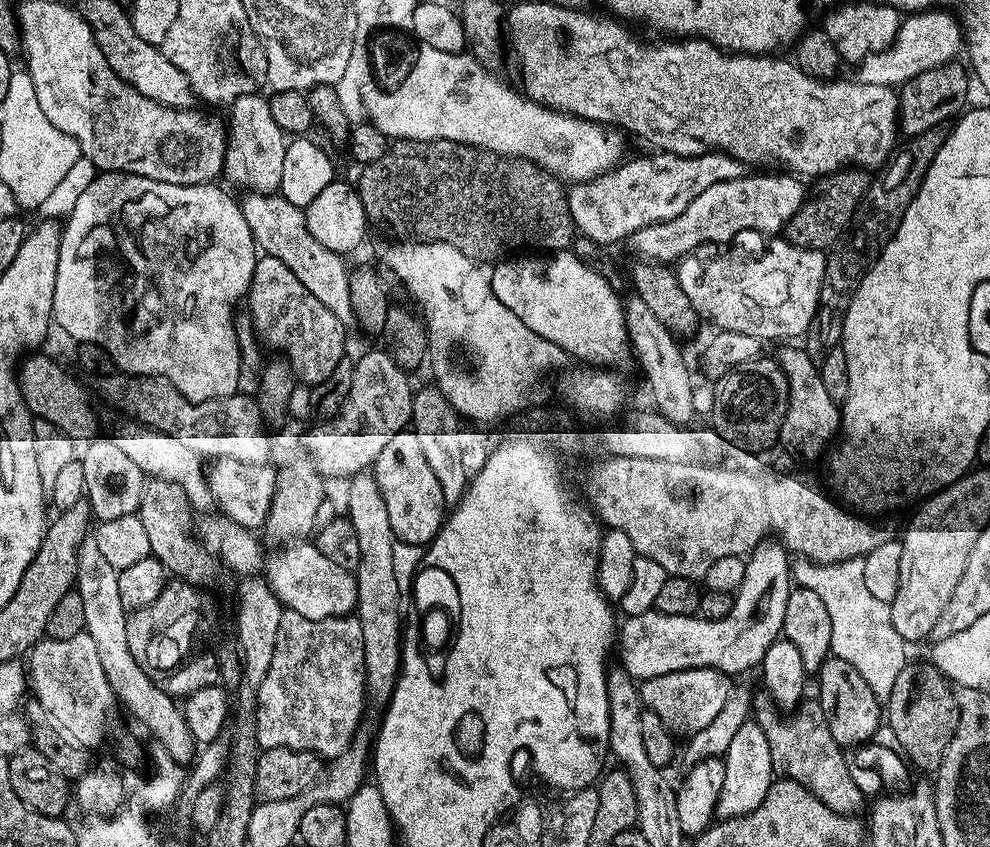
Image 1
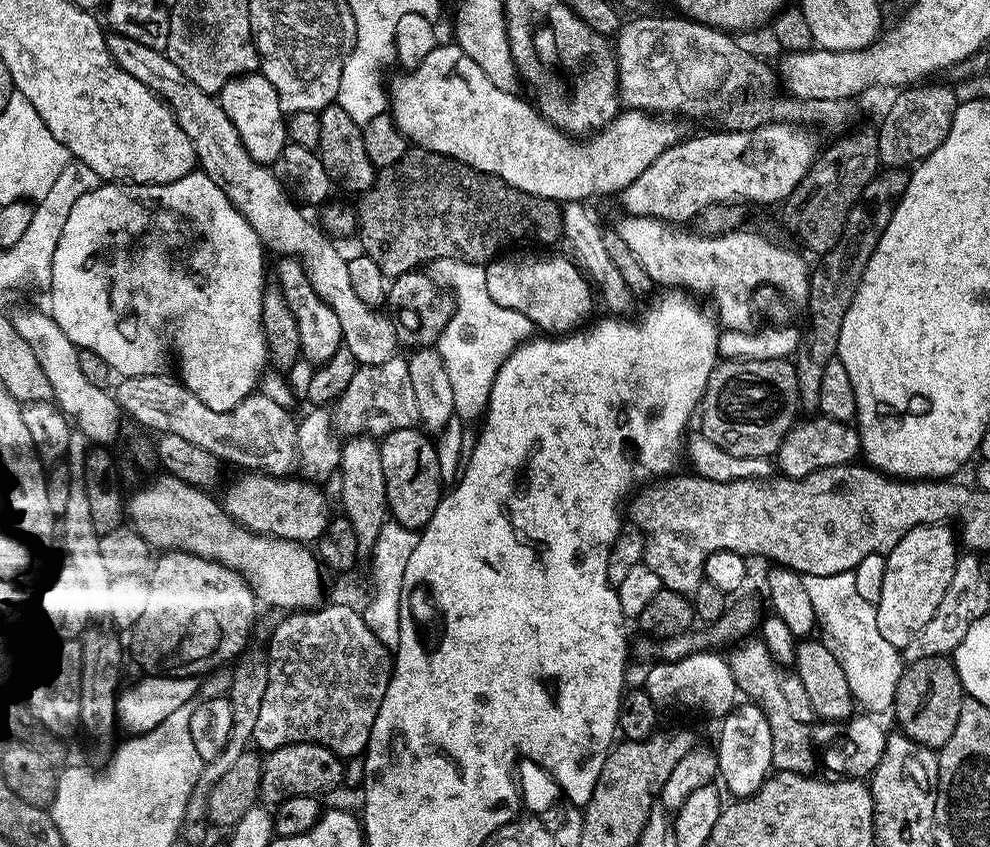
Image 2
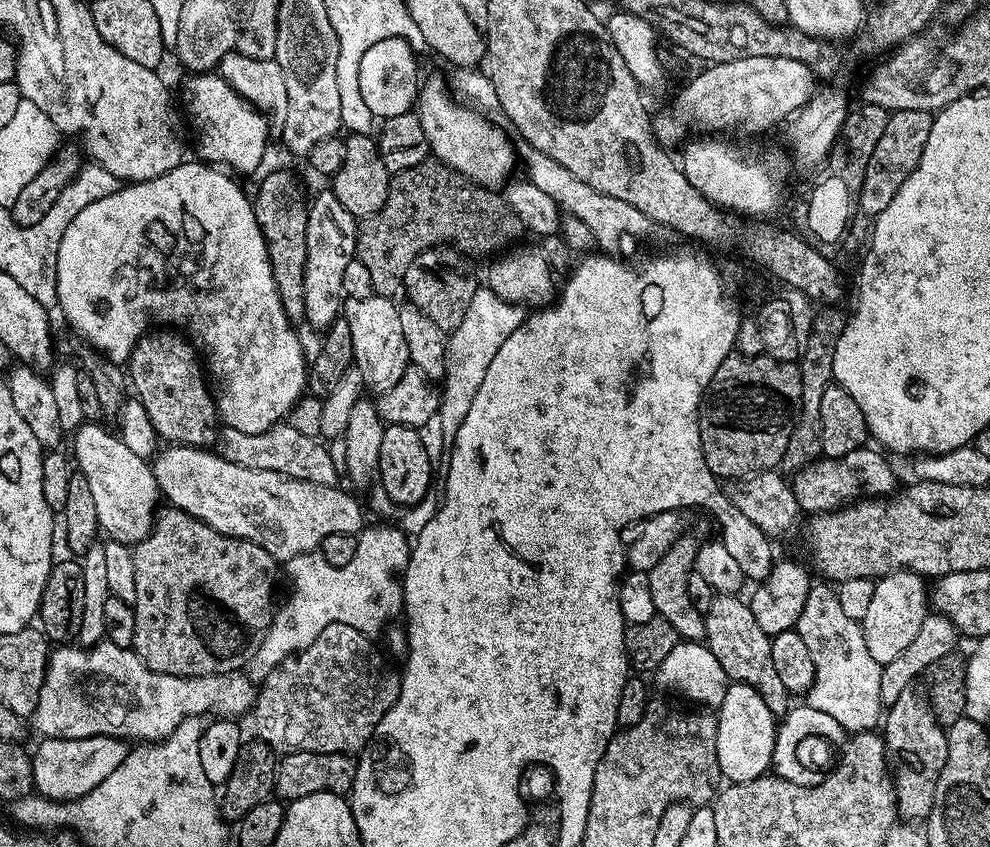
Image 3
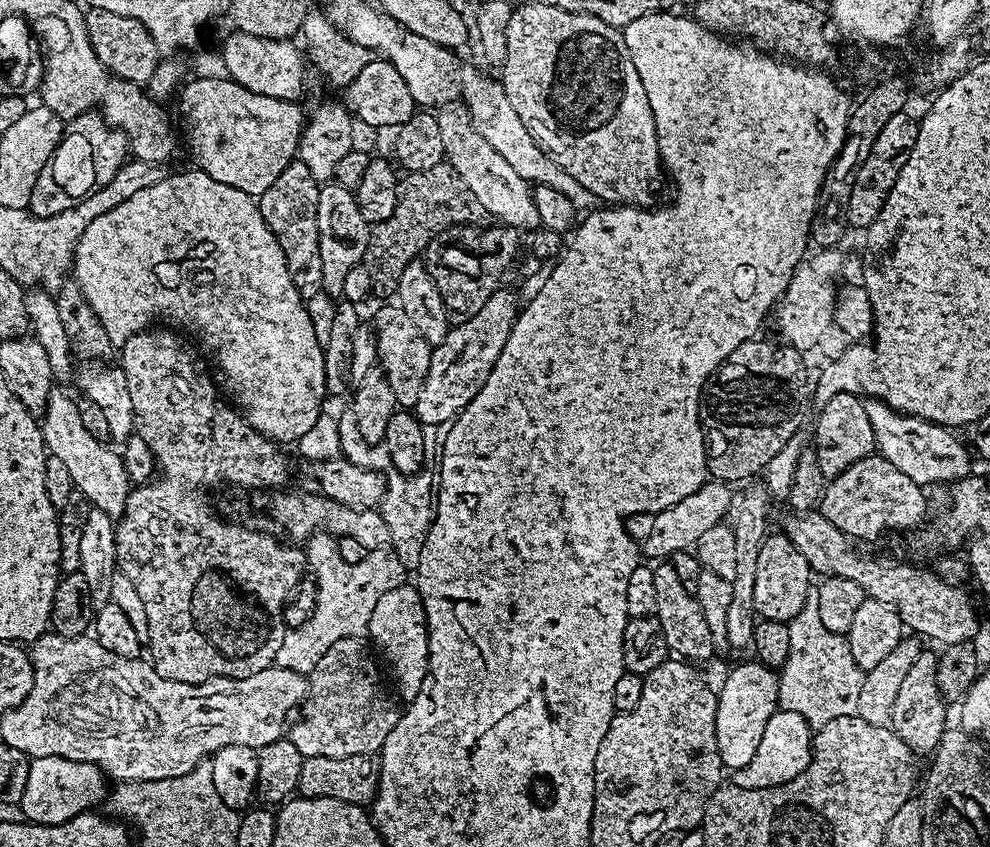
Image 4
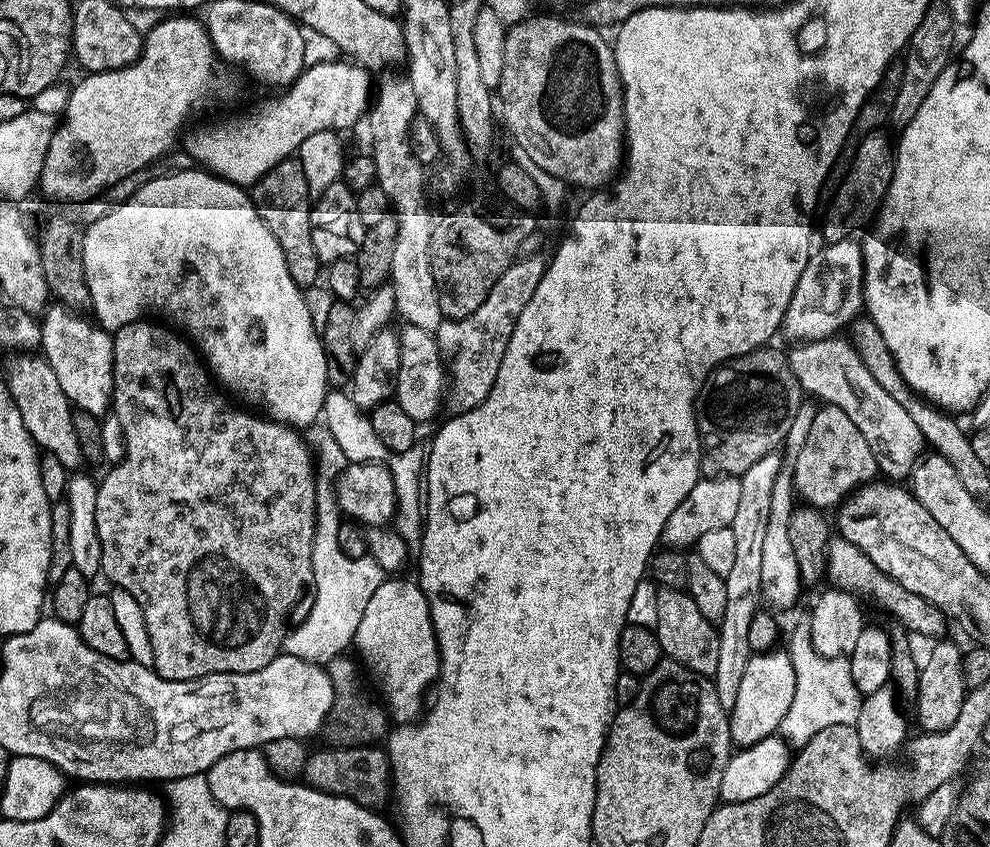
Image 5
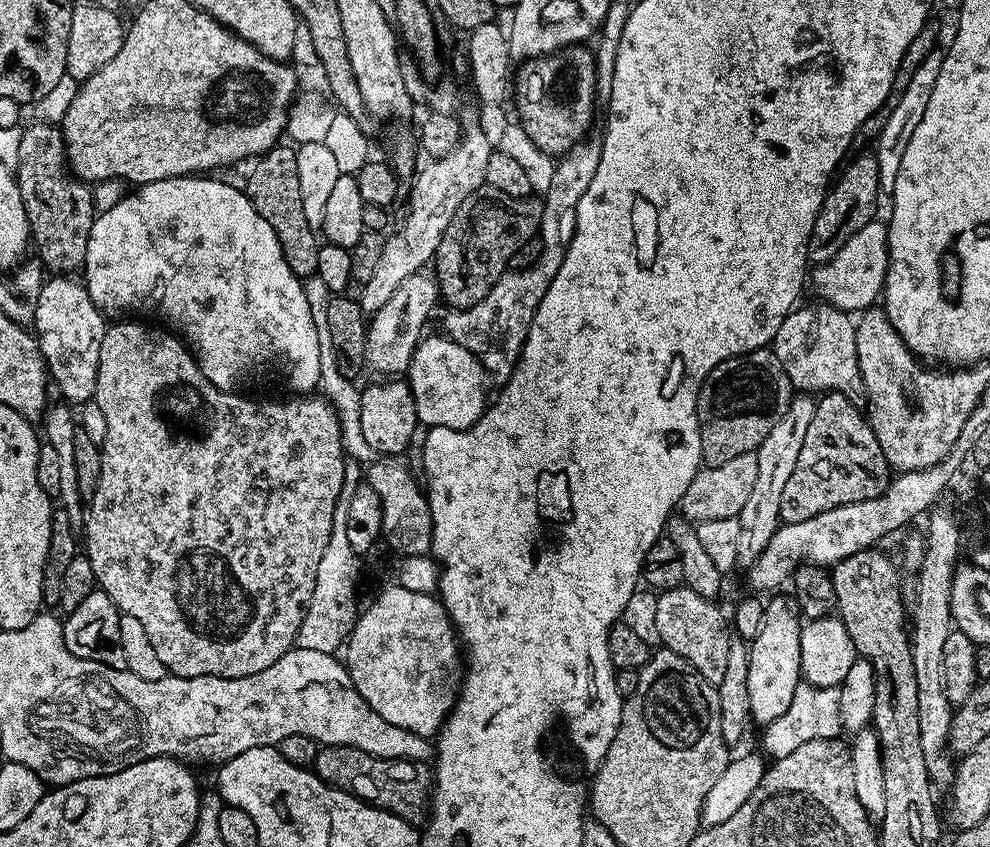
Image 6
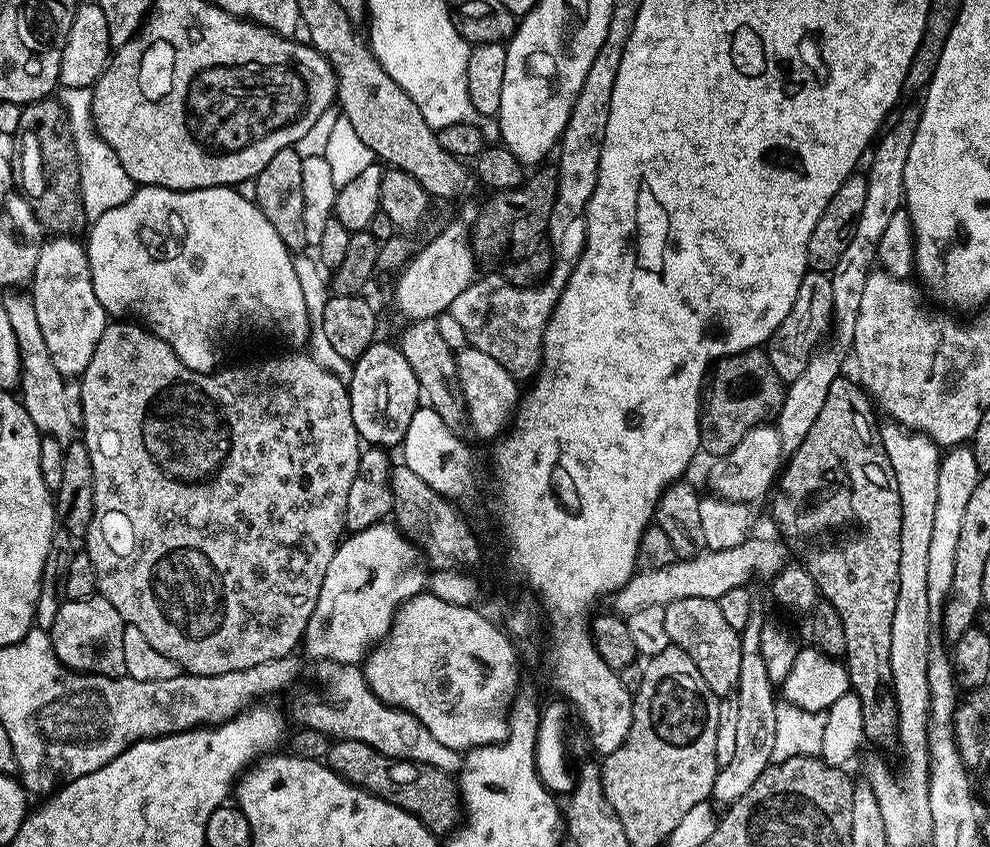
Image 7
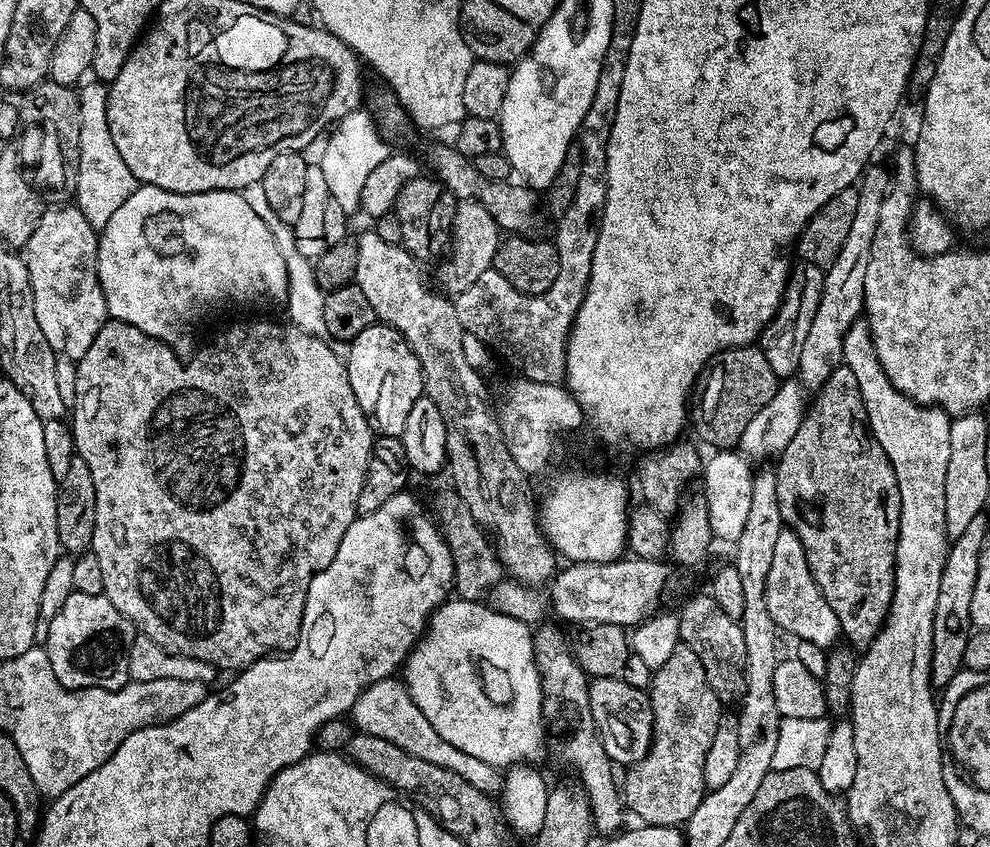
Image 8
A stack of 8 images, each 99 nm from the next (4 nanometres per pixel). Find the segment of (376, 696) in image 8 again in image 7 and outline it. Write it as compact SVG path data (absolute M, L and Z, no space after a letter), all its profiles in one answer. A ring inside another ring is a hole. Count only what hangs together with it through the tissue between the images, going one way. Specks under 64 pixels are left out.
M331 662L325 663L325 665L324 680L328 685L324 688L324 696L328 700L312 700L301 710L299 723L303 727L322 730L322 734L336 740L366 742L366 746L378 750L393 762L411 762L413 765L429 764L449 774L459 773L462 767L461 753L455 748L438 742L438 738L434 738L434 734L430 734L430 730L426 730L426 726L422 726L422 722L418 722L418 718L414 718L414 714L401 708L393 708L391 704L384 704L380 701L374 694L374 690L370 690L363 671L357 665Z

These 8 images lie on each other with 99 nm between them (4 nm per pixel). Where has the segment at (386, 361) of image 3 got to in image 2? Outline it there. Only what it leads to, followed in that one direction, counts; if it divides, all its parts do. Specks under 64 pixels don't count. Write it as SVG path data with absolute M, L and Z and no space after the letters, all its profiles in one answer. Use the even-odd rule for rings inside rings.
M115 34L109 35L107 42L110 54L120 68L128 74L134 74L142 86L160 97L174 113L176 121L194 146L199 171L205 172L218 186L218 190L230 198L246 222L250 222L265 249L272 251L273 248L281 252L281 257L295 258L303 264L310 286L314 286L316 293L338 314L343 347L354 354L357 365L377 368L397 355L396 325L391 315L385 314L380 308L372 308L362 302L358 294L354 294L346 256L334 245L328 244L329 237L300 213L301 205L287 191L284 193L280 189L281 177L272 176L271 167L254 162L254 158L246 154L246 146L240 144L238 130L234 130L234 122L230 122L226 110L222 110L219 99L205 92L199 84L190 82L161 49L147 48L130 38Z

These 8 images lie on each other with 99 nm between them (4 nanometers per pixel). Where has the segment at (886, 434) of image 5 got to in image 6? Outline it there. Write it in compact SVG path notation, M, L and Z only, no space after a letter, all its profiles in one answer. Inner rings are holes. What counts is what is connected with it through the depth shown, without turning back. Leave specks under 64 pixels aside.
M816 302L813 308L797 307L784 319L770 347L778 362L782 362L782 370L786 370L793 389L801 393L841 392L843 396L856 398L864 391L858 370L856 320L833 304Z

